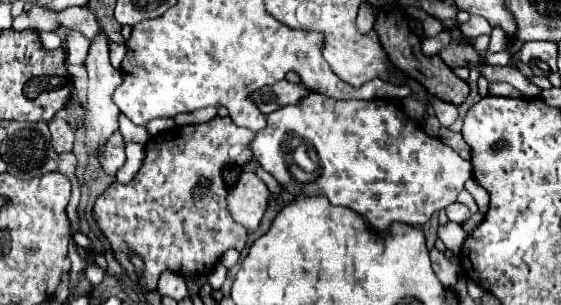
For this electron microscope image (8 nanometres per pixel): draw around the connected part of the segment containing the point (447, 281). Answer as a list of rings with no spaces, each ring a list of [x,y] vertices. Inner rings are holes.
[[[431,248],[429,256],[431,256],[433,270],[435,270],[437,278],[441,280],[441,284],[447,286],[447,288],[455,288],[455,284],[457,284],[457,264],[447,260],[443,256],[443,252],[439,252],[437,248]]]

